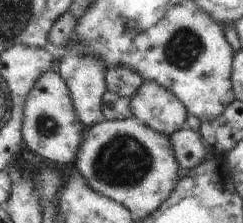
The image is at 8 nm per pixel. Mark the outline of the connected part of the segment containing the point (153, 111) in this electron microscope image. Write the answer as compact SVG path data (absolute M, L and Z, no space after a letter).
M143 81L130 100L133 117L167 137L186 125L189 114L185 106L157 82Z

